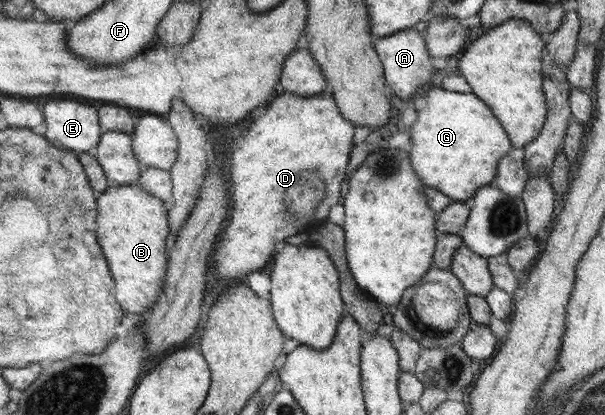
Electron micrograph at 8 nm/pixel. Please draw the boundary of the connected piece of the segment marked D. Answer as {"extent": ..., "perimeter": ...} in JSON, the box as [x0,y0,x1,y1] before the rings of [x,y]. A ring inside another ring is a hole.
{"extent":[214,91,356,284],"perimeter":[[[287,91],[275,94],[266,113],[252,125],[246,123],[242,127],[247,131],[243,142],[235,143],[228,152],[231,213],[214,255],[217,277],[225,283],[237,279],[238,284],[246,282],[247,273],[263,269],[271,255],[276,253],[277,241],[299,234],[310,223],[328,218],[329,210],[339,201],[341,183],[349,176],[347,164],[356,130],[355,125],[343,117],[331,94],[301,97]]]}

